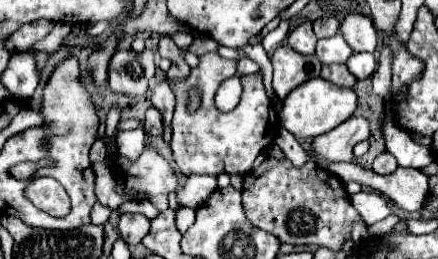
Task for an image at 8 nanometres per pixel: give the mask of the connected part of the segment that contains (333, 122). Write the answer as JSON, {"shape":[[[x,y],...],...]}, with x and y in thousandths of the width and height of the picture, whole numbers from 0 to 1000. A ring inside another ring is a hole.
{"shape":[[[715,301],[678,332],[646,386],[637,463],[642,463],[642,486],[651,486],[674,533],[719,533],[788,471],[797,448],[806,448],[811,417],[815,417],[815,371],[801,340],[779,340],[756,317],[742,317],[737,301]]]}

